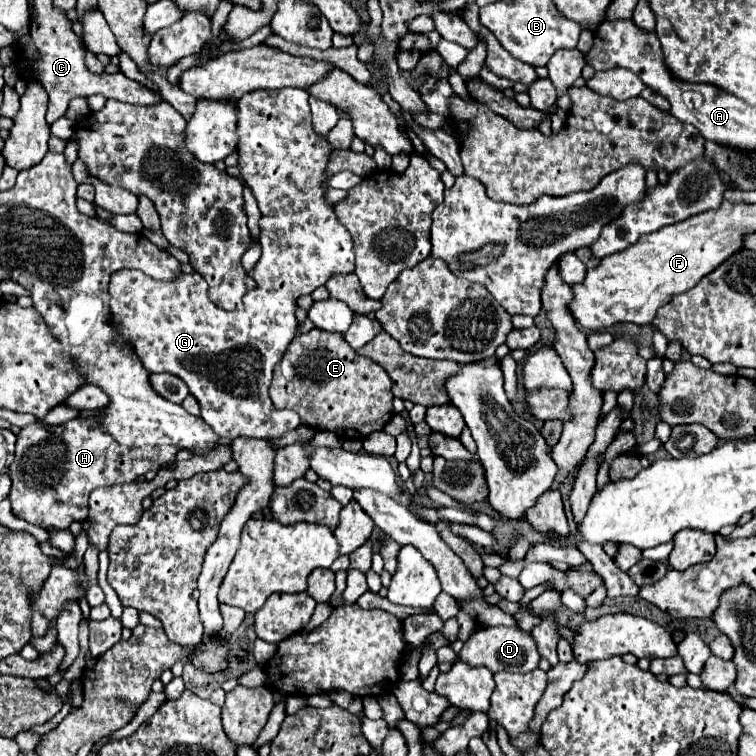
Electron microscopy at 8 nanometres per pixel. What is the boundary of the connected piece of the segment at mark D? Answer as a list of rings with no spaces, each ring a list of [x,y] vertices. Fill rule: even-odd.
[[[490,626],[474,632],[460,652],[460,660],[470,666],[486,666],[492,672],[504,670],[504,672],[530,672],[538,668],[540,654],[536,650],[536,642],[528,632],[522,632],[514,626]]]

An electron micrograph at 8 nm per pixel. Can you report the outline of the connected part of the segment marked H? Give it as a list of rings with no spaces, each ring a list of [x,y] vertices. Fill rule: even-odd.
[[[74,418],[60,426],[48,426],[42,420],[36,420],[20,430],[16,454],[12,466],[8,468],[8,476],[12,480],[12,490],[8,496],[12,514],[44,530],[66,530],[72,522],[82,522],[88,516],[88,496],[94,488],[134,482],[138,476],[144,476],[150,470],[158,472],[168,462],[174,462],[176,454],[178,448],[174,446],[120,450],[120,446],[116,446],[116,442],[112,442],[112,438],[108,438],[108,434],[96,426],[96,418]]]

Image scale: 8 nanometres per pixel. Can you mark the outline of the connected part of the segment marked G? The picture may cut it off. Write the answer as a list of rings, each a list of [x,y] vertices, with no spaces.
[[[280,88],[280,90],[252,90],[248,94],[244,94],[240,100],[238,100],[238,124],[236,124],[236,130],[238,130],[238,170],[240,170],[240,178],[244,180],[244,184],[252,190],[256,202],[258,202],[258,208],[262,212],[260,216],[260,246],[262,246],[262,258],[258,260],[258,264],[254,266],[252,270],[252,278],[256,280],[256,290],[250,290],[246,292],[244,296],[244,310],[234,310],[234,312],[226,312],[218,306],[214,306],[210,300],[208,300],[208,286],[206,286],[206,280],[200,276],[200,274],[180,274],[180,278],[174,278],[174,280],[154,280],[150,278],[148,274],[144,274],[142,270],[120,270],[116,274],[112,274],[110,278],[110,314],[112,314],[112,326],[116,326],[116,332],[120,334],[120,338],[124,338],[124,342],[128,342],[134,350],[136,350],[136,356],[140,358],[142,366],[148,370],[148,372],[170,372],[170,374],[176,374],[178,378],[182,378],[190,390],[190,394],[198,400],[200,404],[200,418],[204,418],[204,422],[220,436],[220,438],[226,438],[226,440],[234,440],[238,436],[246,436],[246,438],[272,438],[272,436],[280,436],[288,430],[294,430],[298,428],[302,422],[300,422],[300,416],[298,412],[292,412],[292,410],[276,410],[272,406],[272,400],[268,396],[268,386],[270,386],[270,380],[272,380],[272,370],[274,366],[278,364],[278,360],[284,356],[284,350],[288,348],[288,344],[292,342],[294,334],[298,332],[298,322],[296,322],[296,316],[294,316],[294,308],[296,308],[296,300],[304,294],[312,294],[316,288],[324,286],[328,278],[332,278],[334,274],[348,274],[348,272],[354,272],[354,244],[352,244],[352,238],[346,230],[346,226],[340,224],[340,220],[336,218],[336,212],[334,212],[334,206],[326,200],[326,180],[330,178],[326,166],[328,166],[328,160],[330,160],[330,154],[332,154],[332,144],[328,142],[328,138],[320,138],[320,134],[316,134],[312,130],[312,118],[310,118],[310,104],[308,104],[308,92],[302,90],[302,88]]]

